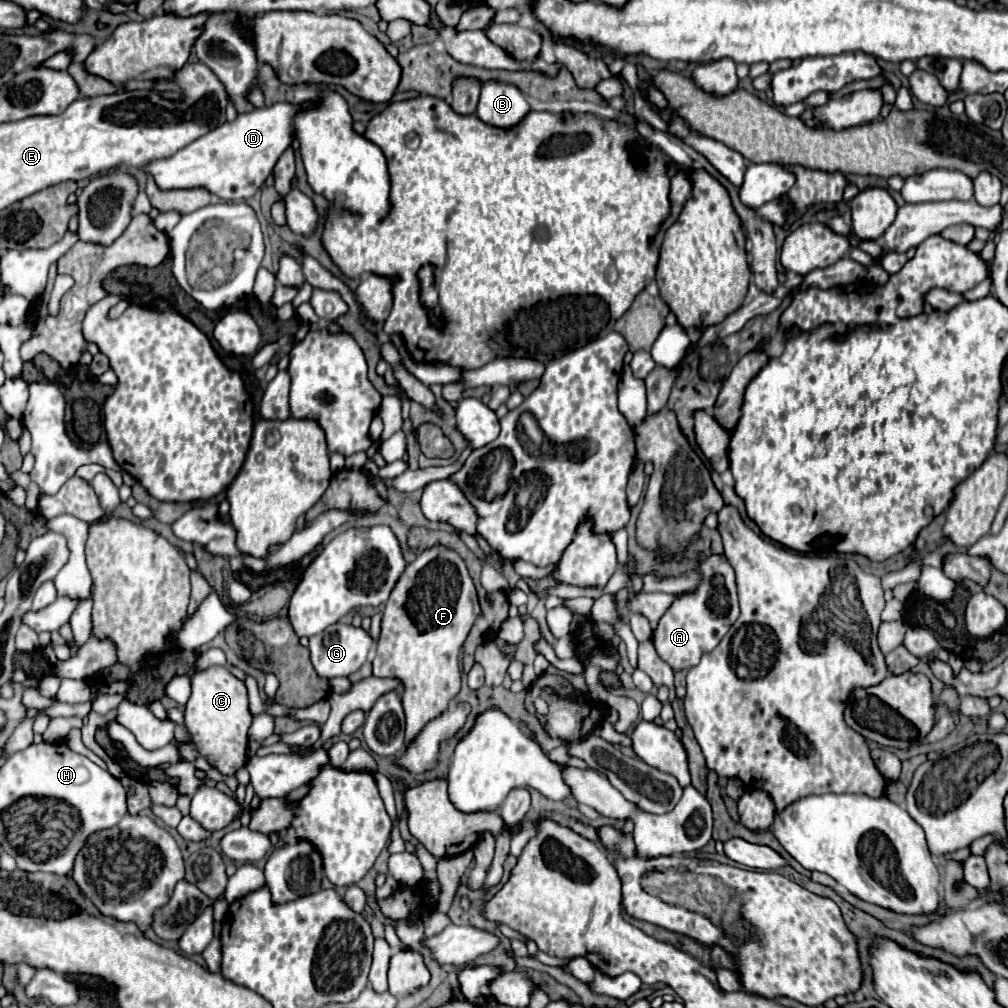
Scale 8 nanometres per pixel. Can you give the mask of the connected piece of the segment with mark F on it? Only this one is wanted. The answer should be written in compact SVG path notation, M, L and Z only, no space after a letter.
M434 546L422 552L412 564L406 566L404 574L396 582L384 606L380 638L376 646L376 656L372 660L372 674L378 678L398 678L404 686L402 692L402 708L406 716L404 746L408 746L430 720L438 718L460 692L462 672L458 666L458 654L478 614L480 614L480 602L478 602L476 586L466 570L464 560L450 548Z

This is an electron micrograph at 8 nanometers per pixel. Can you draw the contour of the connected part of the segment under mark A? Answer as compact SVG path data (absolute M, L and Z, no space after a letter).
M698 554L698 572L702 574L700 584L694 592L676 594L670 608L658 620L656 630L652 632L652 642L656 654L670 664L672 670L690 670L702 658L702 654L712 652L718 642L726 636L730 626L736 622L740 614L738 592L736 592L736 576L734 568L722 554Z

